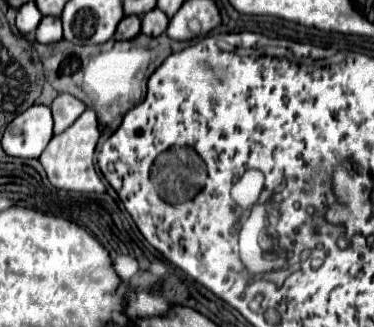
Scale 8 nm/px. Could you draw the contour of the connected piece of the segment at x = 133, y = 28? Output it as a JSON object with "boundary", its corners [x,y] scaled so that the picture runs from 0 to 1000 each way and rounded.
{"boundary":[[[334,49],[307,98],[307,122],[350,122],[377,98],[377,55],[372,49]]]}

